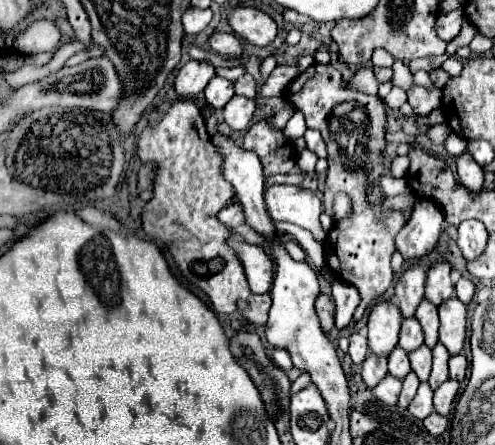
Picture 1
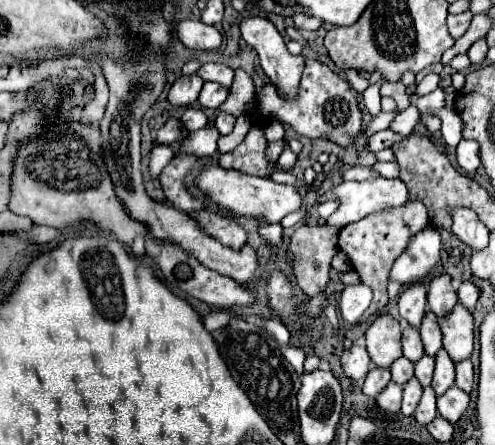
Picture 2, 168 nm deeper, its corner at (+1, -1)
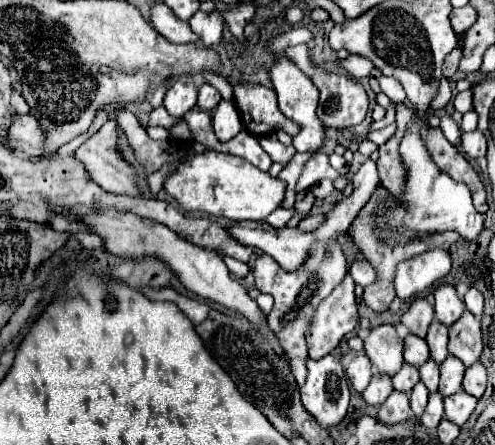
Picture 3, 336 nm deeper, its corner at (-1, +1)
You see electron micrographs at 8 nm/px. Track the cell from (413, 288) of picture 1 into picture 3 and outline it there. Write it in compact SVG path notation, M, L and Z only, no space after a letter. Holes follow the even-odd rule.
M417 297L411 301L409 309L401 315L401 323L405 323L409 327L409 333L425 337L433 317L435 317L433 305L425 297Z

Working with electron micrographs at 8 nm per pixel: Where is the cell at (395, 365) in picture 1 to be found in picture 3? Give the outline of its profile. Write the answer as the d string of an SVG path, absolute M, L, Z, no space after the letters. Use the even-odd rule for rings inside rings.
M403 363L401 369L393 375L393 387L395 387L397 391L409 393L409 389L411 389L417 381L419 381L419 371L417 371L417 367L407 365L407 363Z

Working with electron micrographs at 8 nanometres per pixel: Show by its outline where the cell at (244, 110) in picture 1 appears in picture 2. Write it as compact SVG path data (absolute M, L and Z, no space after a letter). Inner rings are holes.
M219 113L217 119L215 119L215 129L221 135L229 135L233 131L233 125L235 125L235 117L229 115L229 113Z

